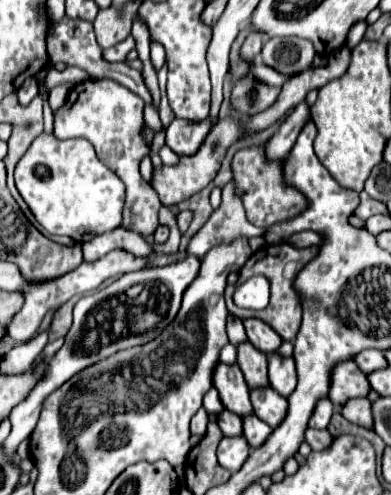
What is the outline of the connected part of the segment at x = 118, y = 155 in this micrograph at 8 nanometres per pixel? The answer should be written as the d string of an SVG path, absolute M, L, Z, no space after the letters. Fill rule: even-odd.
M112 79L82 81L72 87L66 103L54 111L54 137L86 137L96 149L98 159L126 185L126 201L134 201L128 209L128 229L134 233L152 235L158 227L160 199L138 171L140 159L148 153L142 139L142 107L144 101L138 95Z

